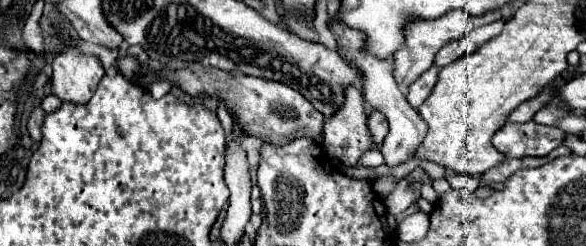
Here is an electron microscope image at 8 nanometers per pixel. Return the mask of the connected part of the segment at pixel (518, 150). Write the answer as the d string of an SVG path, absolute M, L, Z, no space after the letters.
M534 121L510 125L506 123L492 137L492 145L506 157L544 157L552 149L564 145L566 131L560 127L546 127Z

